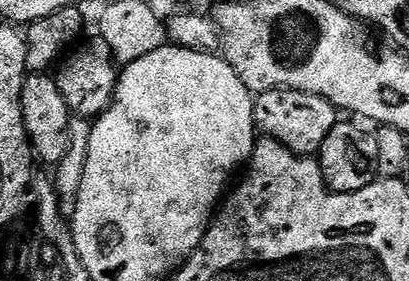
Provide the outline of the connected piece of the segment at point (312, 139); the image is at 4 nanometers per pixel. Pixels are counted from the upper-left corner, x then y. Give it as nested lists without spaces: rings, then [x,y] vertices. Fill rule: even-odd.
[[[280,87],[258,92],[254,101],[256,128],[266,138],[276,139],[281,145],[285,145],[294,155],[314,156],[325,137],[329,137],[329,129],[333,129],[337,122],[337,108],[325,101],[325,97],[317,97],[317,93]]]

